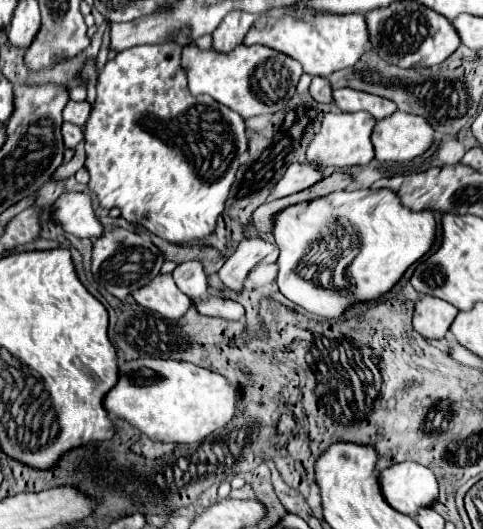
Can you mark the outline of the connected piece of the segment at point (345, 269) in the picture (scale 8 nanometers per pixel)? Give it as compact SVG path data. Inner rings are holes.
M383 188L383 190L333 192L329 196L315 198L311 202L301 202L295 206L287 206L281 212L277 212L273 216L273 236L279 248L279 258L277 258L279 290L289 300L305 308L309 314L315 314L323 320L331 320L331 318L339 318L341 312L345 312L345 308L349 308L349 304L353 302L373 300L389 292L395 286L395 282L403 276L403 272L431 248L435 240L435 218L433 218L433 212L429 210L413 212L405 208L393 190ZM337 228L341 228L343 234L347 234L347 230L351 228L355 236L359 238L361 246L349 246L349 248L333 246L333 248L327 248L325 254L307 256L315 248L317 242L321 242L325 236L331 238Z

